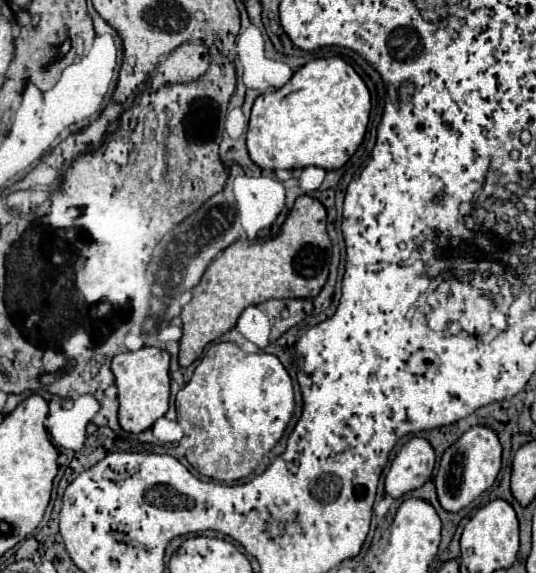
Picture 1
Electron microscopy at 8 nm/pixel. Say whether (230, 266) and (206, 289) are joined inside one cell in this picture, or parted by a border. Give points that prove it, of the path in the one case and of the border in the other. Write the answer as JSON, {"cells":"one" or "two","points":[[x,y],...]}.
{"cells":"one","points":[[214,271]]}

